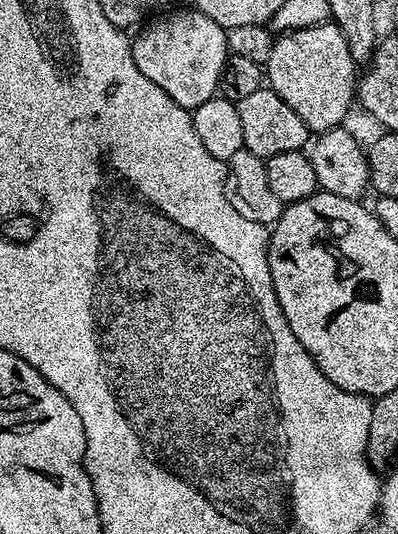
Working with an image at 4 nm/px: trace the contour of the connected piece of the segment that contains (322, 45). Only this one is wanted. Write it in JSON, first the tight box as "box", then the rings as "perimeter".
{"box":[266,21,358,133],"perimeter":[[[329,21],[329,22],[323,23],[322,25],[318,25],[317,27],[311,27],[310,29],[298,29],[297,31],[283,32],[283,34],[281,34],[279,38],[277,38],[275,42],[273,42],[272,48],[270,49],[269,59],[266,64],[266,83],[267,83],[267,86],[270,88],[270,90],[272,90],[274,93],[278,93],[278,97],[282,97],[282,101],[286,101],[286,105],[290,105],[290,109],[294,109],[294,113],[298,113],[298,117],[302,117],[302,121],[308,126],[309,132],[323,133],[326,131],[333,131],[335,127],[341,126],[341,124],[345,122],[344,118],[347,117],[348,110],[351,109],[352,103],[354,107],[354,100],[357,98],[357,95],[358,95],[358,64],[356,64],[355,61],[353,61],[352,58],[350,57],[350,49],[346,49],[346,37],[342,37],[342,33],[337,29],[335,23]]]}

